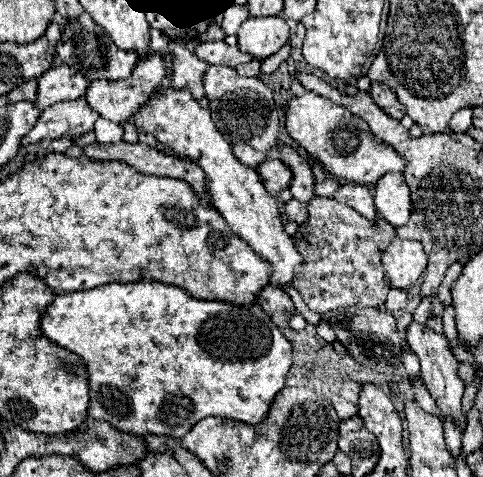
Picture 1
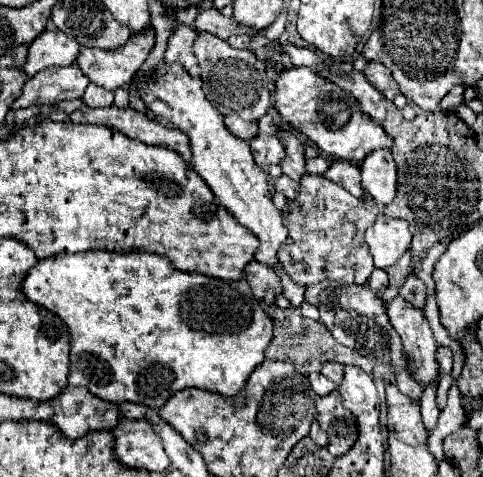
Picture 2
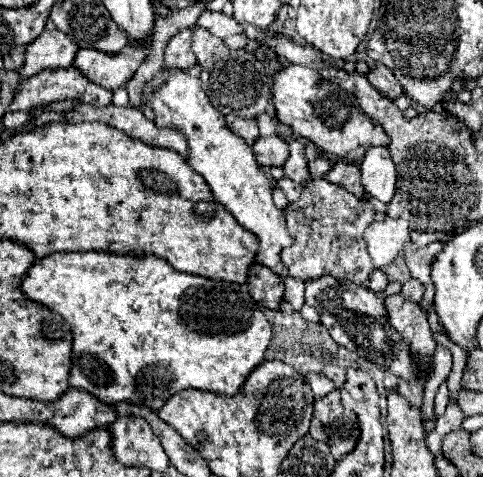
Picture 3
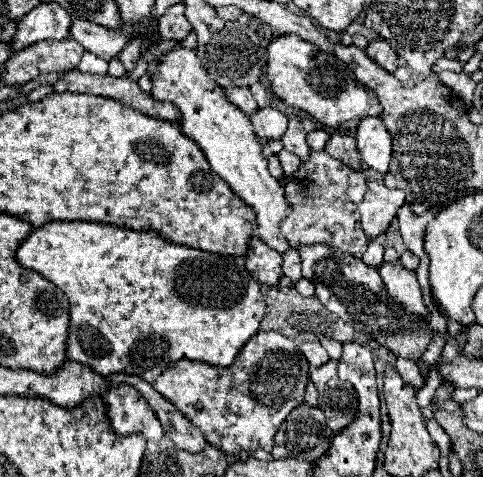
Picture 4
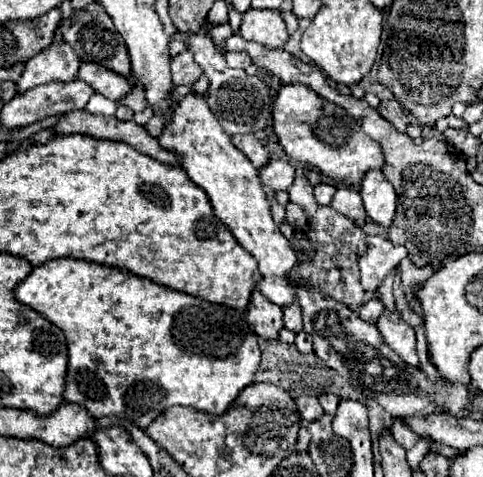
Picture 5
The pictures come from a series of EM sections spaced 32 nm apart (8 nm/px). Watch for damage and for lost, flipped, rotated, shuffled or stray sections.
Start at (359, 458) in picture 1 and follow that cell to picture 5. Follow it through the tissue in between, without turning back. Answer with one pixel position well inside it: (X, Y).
(333, 456)

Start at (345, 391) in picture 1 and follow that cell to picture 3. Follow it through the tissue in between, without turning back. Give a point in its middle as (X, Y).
(338, 374)

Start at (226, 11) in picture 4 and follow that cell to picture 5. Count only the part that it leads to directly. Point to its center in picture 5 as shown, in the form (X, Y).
(239, 60)

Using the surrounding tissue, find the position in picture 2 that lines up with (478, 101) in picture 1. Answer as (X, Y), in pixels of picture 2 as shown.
(470, 83)

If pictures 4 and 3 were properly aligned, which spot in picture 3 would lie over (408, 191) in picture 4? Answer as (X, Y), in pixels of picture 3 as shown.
(412, 220)

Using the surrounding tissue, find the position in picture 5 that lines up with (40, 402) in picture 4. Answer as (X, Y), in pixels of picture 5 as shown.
(33, 441)

